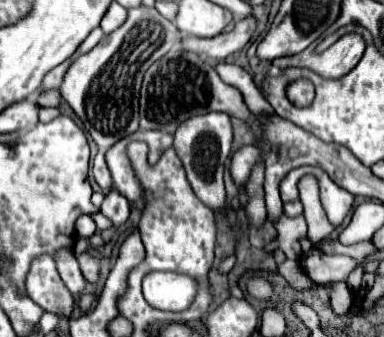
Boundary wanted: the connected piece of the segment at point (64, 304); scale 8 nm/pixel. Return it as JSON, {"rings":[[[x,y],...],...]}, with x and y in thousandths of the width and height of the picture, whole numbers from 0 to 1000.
{"rings":[[[107,754],[81,777],[65,831],[70,875],[117,923],[164,932],[182,944],[195,893],[143,801],[143,772],[128,754]]]}

